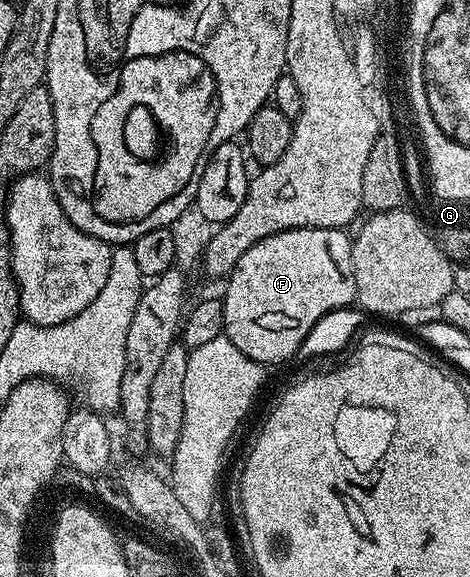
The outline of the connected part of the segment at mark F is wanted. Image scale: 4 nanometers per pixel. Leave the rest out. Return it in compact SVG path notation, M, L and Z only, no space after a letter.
M339 227L290 229L282 233L274 233L262 241L258 241L250 249L246 249L246 253L242 253L242 257L227 276L228 288L225 289L224 295L222 294L222 302L224 304L224 334L228 336L230 341L234 341L234 345L238 345L238 349L242 349L242 353L246 353L246 357L265 365L284 363L292 354L295 356L299 352L303 339L310 333L310 329L313 329L314 325L317 324L319 318L325 317L332 310L342 310L353 306L356 298L356 286L354 285L354 265L352 264L352 239L350 235L347 235L348 233L347 230Z

